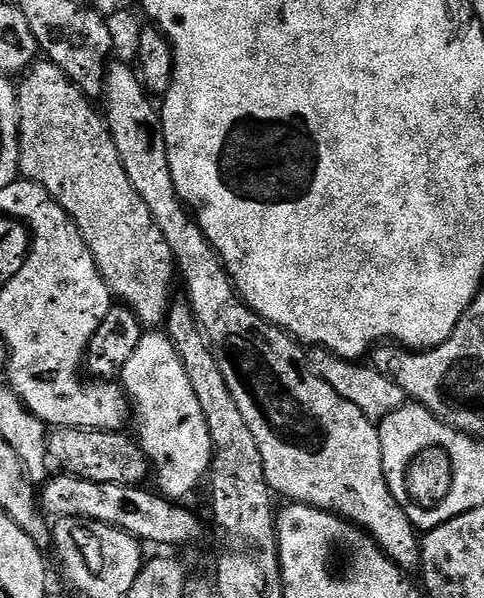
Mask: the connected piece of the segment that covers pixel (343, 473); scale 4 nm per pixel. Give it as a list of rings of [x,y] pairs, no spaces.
[[[108,62],[105,67],[105,74],[103,76],[103,93],[101,102],[103,102],[102,110],[105,112],[107,120],[107,128],[113,137],[113,145],[117,147],[117,153],[121,159],[121,165],[125,169],[125,173],[129,177],[129,181],[133,185],[133,189],[137,189],[137,193],[141,197],[141,201],[145,201],[145,205],[149,209],[149,213],[153,217],[153,221],[157,225],[157,229],[161,233],[161,237],[165,237],[165,241],[169,241],[169,249],[175,258],[175,265],[177,268],[178,278],[183,279],[183,283],[187,286],[187,295],[185,295],[186,302],[191,304],[191,312],[194,313],[195,319],[199,322],[199,329],[203,336],[206,337],[208,343],[211,345],[211,352],[217,361],[217,365],[221,369],[221,377],[225,377],[225,385],[229,389],[229,393],[233,397],[233,401],[237,403],[237,409],[241,411],[241,417],[245,421],[245,425],[249,429],[249,433],[253,435],[253,441],[257,443],[257,453],[261,453],[261,465],[265,471],[265,481],[271,486],[272,492],[276,496],[284,495],[287,501],[291,503],[304,503],[307,507],[316,507],[322,511],[329,511],[332,515],[339,516],[340,519],[347,520],[348,523],[354,523],[360,531],[370,536],[372,542],[376,544],[391,559],[391,562],[404,573],[418,572],[421,567],[421,539],[417,534],[417,528],[409,521],[409,517],[405,517],[405,513],[401,509],[401,505],[397,505],[397,501],[393,497],[393,493],[387,484],[387,478],[383,472],[383,458],[381,457],[381,437],[379,436],[379,428],[372,420],[367,419],[361,409],[357,409],[357,405],[353,405],[351,401],[345,401],[327,384],[324,379],[321,379],[313,374],[307,368],[307,361],[305,358],[305,351],[302,346],[286,331],[275,327],[272,323],[267,323],[257,314],[254,309],[248,307],[238,295],[235,294],[235,287],[231,284],[231,279],[228,278],[227,272],[223,270],[223,263],[219,260],[219,255],[216,254],[211,247],[211,243],[203,236],[203,231],[200,230],[199,224],[195,222],[194,218],[189,214],[188,208],[185,206],[182,199],[180,199],[173,177],[169,173],[169,157],[165,149],[165,137],[163,136],[163,120],[160,112],[155,107],[152,100],[149,98],[146,91],[143,90],[143,85],[139,81],[136,68],[130,62],[114,63]]]

